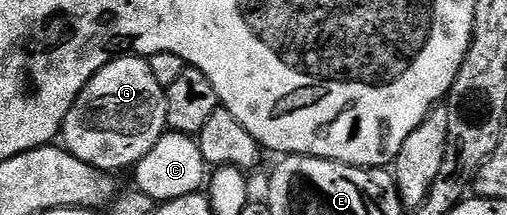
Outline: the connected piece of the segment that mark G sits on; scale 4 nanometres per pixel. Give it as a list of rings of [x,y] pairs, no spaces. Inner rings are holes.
[[[123,55],[115,57],[82,88],[82,93],[76,99],[72,111],[62,124],[60,134],[61,144],[76,159],[88,163],[94,169],[115,171],[137,165],[152,147],[167,132],[166,123],[166,91],[163,85],[156,83],[152,76],[152,67],[149,60],[138,55]]]

